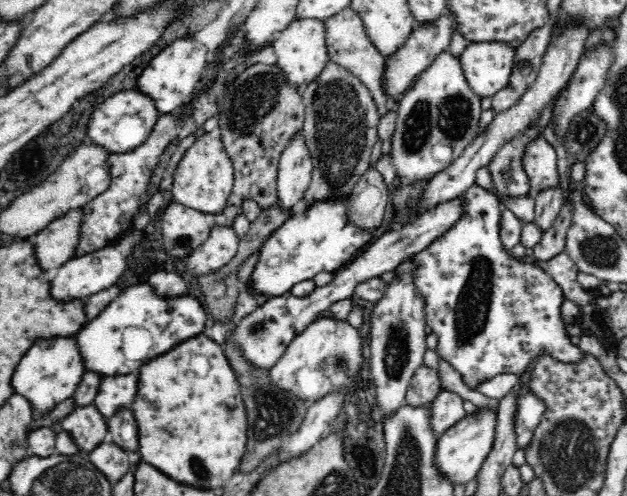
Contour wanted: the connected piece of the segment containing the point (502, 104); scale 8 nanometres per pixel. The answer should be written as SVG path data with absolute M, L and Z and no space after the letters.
M544 25L531 32L531 35L516 49L509 83L492 98L483 98L481 111L493 110L495 116L516 106L537 79L553 27Z

